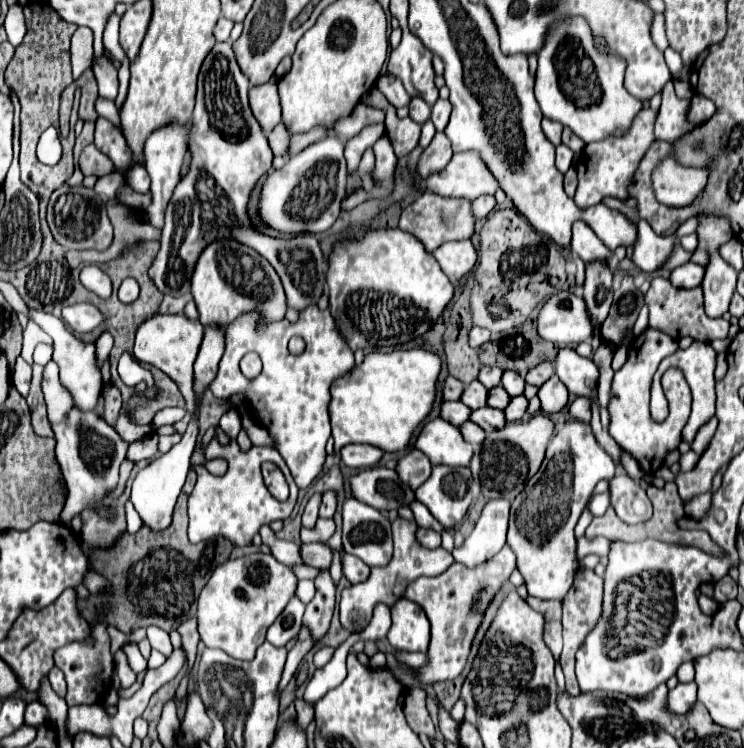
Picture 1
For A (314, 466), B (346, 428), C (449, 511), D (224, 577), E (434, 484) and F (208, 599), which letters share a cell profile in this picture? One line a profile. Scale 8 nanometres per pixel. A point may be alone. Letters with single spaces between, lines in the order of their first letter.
A
B
C E
D F

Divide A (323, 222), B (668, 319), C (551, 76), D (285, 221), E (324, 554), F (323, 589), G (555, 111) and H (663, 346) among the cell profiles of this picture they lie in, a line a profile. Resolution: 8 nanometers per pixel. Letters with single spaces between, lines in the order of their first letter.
A D
B
C G
E
F
H

